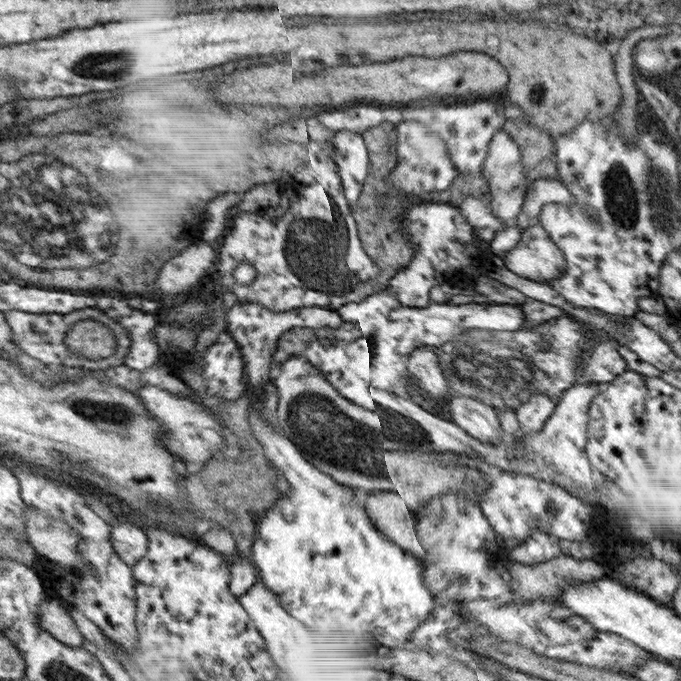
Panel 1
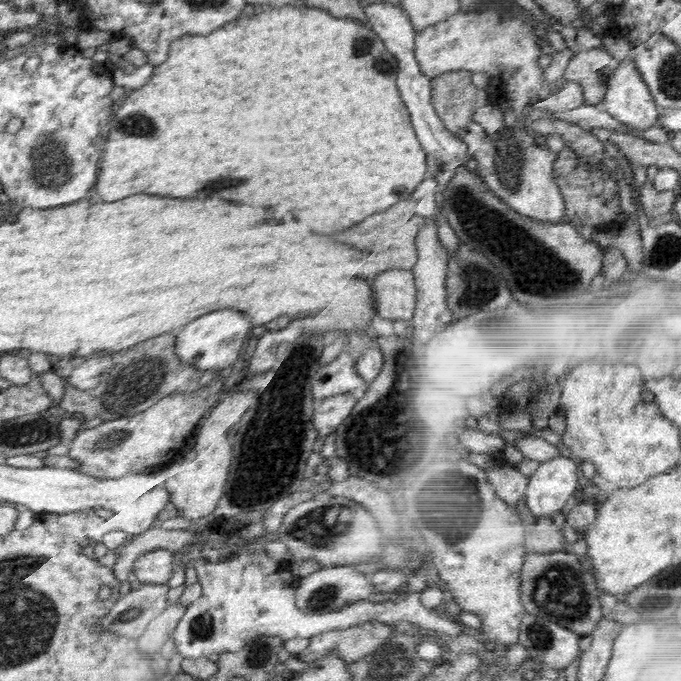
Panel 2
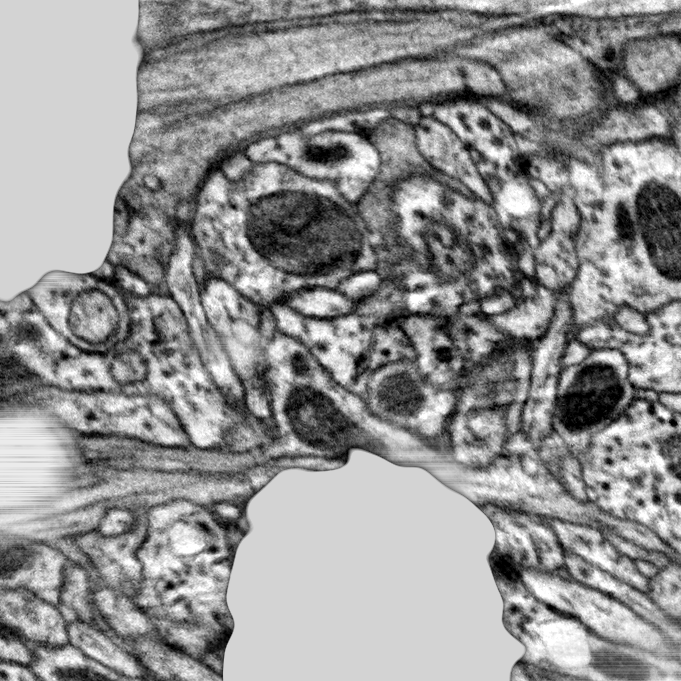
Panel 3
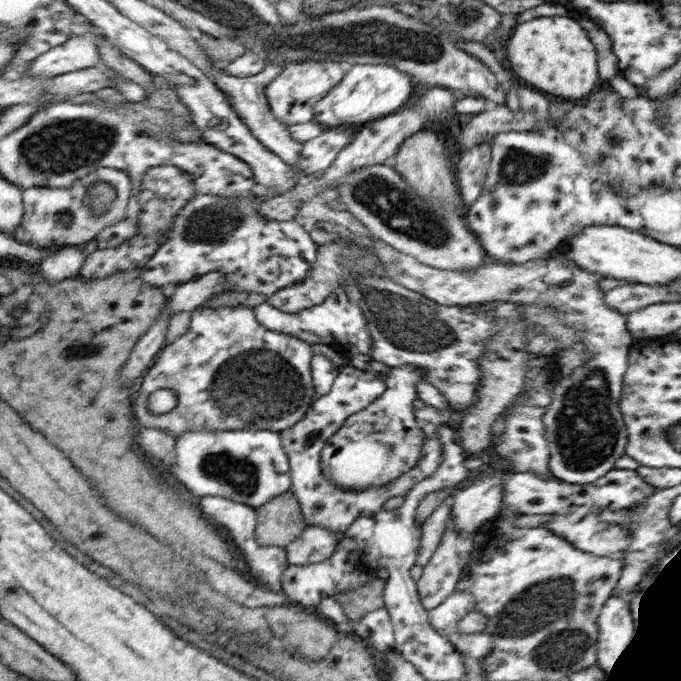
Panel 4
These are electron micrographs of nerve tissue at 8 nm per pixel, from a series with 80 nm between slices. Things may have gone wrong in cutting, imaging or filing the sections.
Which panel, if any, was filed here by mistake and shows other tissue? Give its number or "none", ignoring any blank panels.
2

